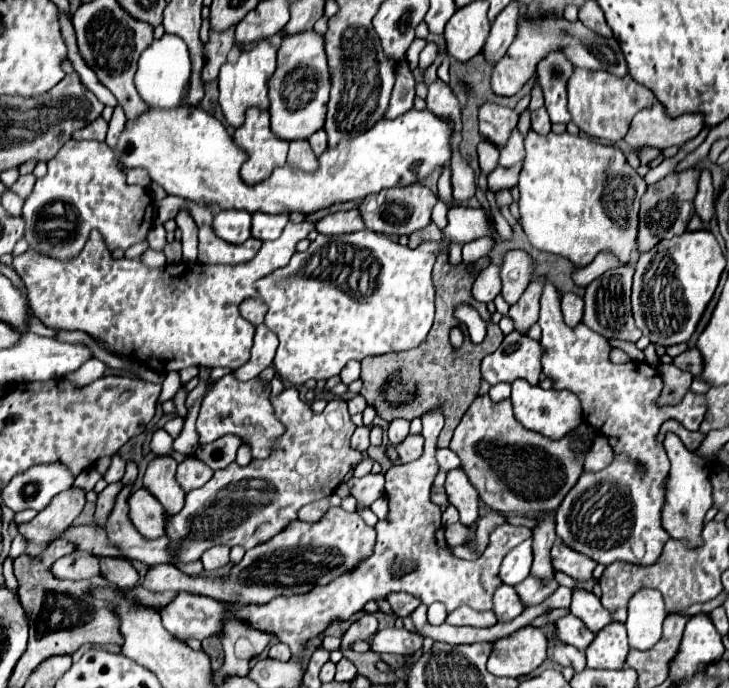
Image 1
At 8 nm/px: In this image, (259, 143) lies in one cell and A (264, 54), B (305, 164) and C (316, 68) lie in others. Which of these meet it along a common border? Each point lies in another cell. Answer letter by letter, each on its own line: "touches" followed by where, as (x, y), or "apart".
A: touches (246, 111)
B: touches (287, 151)
C: touches (272, 130)

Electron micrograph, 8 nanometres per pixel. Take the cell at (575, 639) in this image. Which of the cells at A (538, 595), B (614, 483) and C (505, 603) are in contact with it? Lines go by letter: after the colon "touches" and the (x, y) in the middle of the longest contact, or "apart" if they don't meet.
A: apart
B: apart
C: apart

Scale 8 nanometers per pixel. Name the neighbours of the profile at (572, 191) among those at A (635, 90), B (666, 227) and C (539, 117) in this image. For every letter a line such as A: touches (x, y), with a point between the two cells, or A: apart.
A: touches (610, 143)
B: touches (638, 220)
C: touches (538, 133)

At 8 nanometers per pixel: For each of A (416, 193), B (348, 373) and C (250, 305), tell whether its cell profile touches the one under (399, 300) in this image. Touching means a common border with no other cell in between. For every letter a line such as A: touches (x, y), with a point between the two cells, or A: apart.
A: touches (380, 233)
B: touches (346, 364)
C: touches (266, 306)

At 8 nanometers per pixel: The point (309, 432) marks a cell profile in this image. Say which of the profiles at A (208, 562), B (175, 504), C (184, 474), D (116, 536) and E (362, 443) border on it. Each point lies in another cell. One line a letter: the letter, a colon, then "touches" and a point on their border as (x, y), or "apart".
A: touches (213, 546)
B: touches (180, 511)
C: touches (202, 485)
D: touches (176, 555)
E: touches (349, 443)

